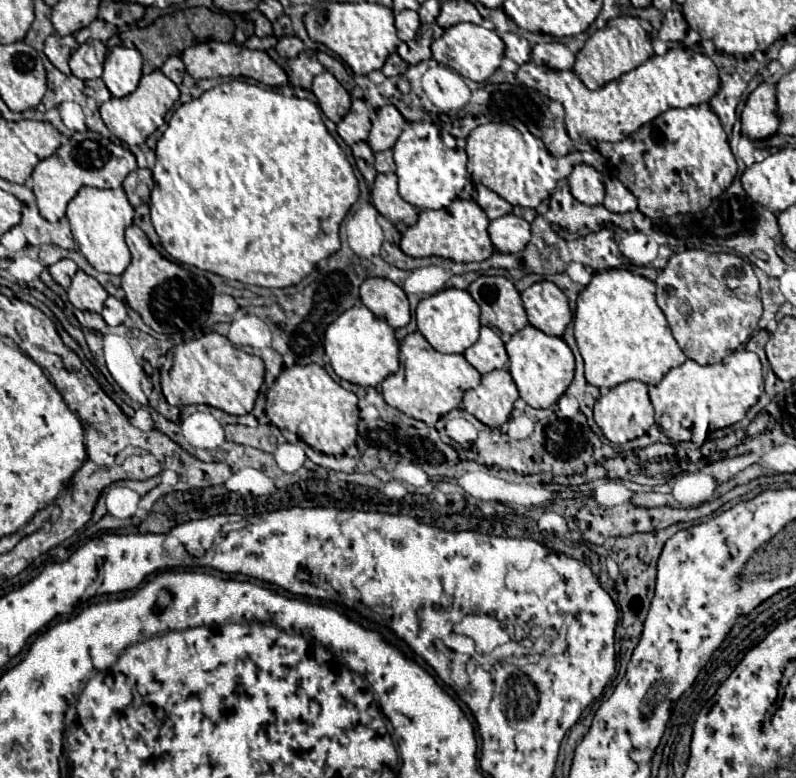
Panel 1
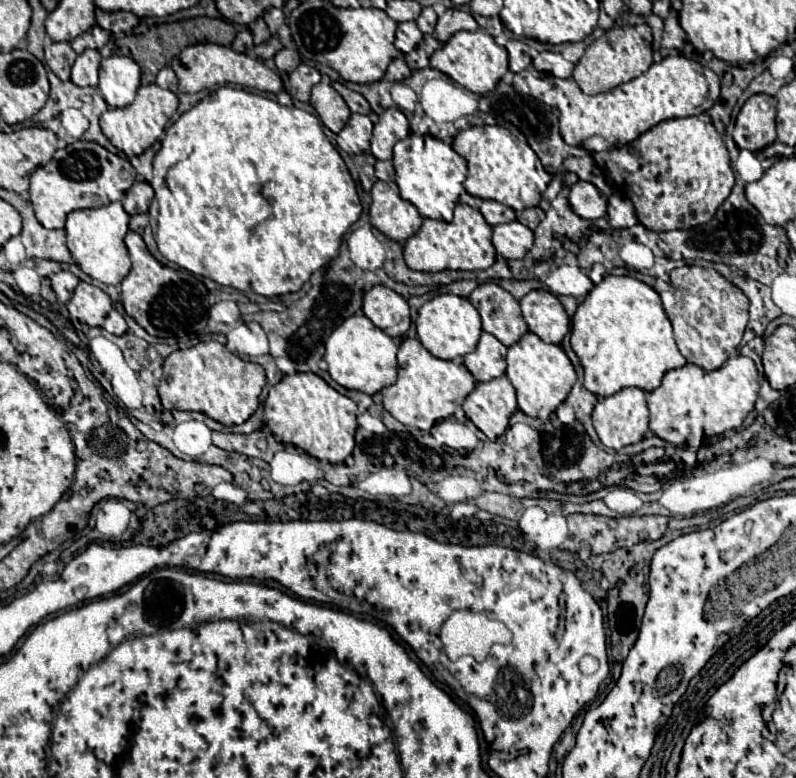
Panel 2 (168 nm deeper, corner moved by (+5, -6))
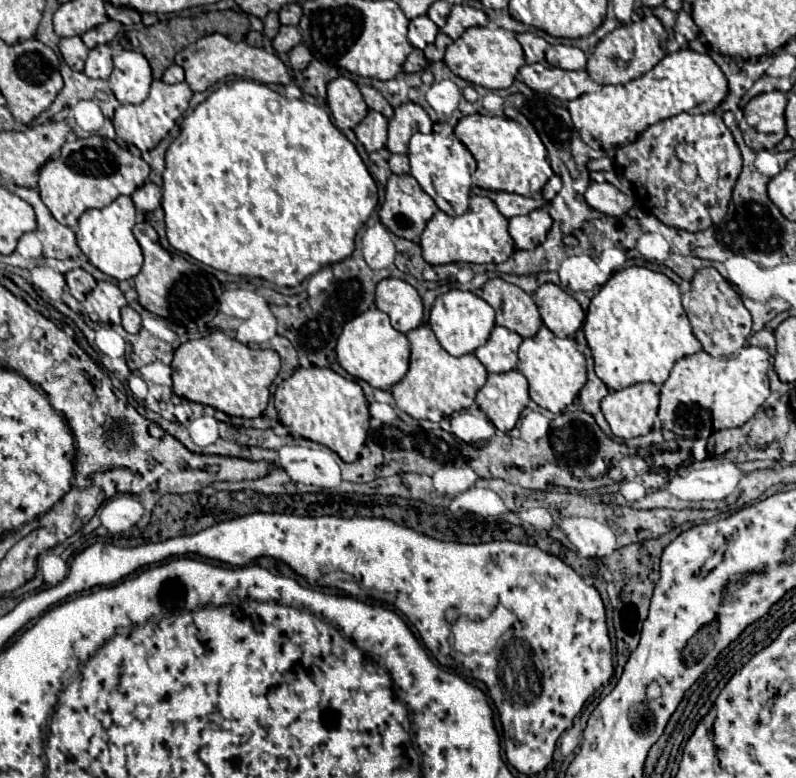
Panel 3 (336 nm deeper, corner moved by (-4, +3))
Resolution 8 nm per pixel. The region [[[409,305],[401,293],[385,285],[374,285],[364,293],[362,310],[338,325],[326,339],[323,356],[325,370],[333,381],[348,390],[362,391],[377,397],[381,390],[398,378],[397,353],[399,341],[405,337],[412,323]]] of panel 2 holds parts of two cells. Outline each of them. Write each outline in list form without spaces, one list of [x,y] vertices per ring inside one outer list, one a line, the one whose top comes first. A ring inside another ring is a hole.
[[[374,285],[364,293],[362,313],[389,337],[400,340],[410,329],[409,305],[401,293]]]
[[[359,310],[355,315],[343,320],[326,339],[323,363],[329,365],[325,366],[325,370],[341,387],[377,397],[381,390],[397,382],[398,346],[397,339],[383,333],[362,310]]]

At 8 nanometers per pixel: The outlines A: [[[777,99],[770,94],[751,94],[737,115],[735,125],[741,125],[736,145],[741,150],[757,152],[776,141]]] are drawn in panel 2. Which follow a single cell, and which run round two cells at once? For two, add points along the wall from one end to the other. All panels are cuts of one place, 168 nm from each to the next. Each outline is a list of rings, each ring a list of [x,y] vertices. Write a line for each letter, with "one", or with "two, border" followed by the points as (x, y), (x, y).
A: one

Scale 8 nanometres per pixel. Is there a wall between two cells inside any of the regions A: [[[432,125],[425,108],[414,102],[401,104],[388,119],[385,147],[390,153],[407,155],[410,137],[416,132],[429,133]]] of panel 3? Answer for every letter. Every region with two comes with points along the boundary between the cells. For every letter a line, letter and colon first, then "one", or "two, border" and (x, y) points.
A: one

